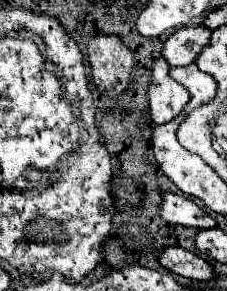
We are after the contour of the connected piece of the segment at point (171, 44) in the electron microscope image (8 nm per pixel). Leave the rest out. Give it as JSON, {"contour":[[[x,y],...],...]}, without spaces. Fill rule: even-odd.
{"contour":[[[187,26],[171,34],[161,50],[161,56],[169,66],[189,66],[193,64],[195,54],[201,52],[203,46],[209,44],[209,28],[205,26]]]}

